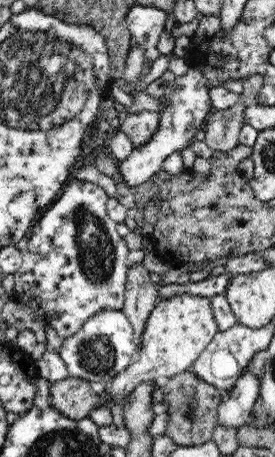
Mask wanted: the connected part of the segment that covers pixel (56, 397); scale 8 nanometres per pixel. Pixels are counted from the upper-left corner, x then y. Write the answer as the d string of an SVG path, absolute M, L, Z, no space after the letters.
M70 376L50 384L48 403L63 416L78 421L89 417L92 408L105 404L94 392L90 381Z

